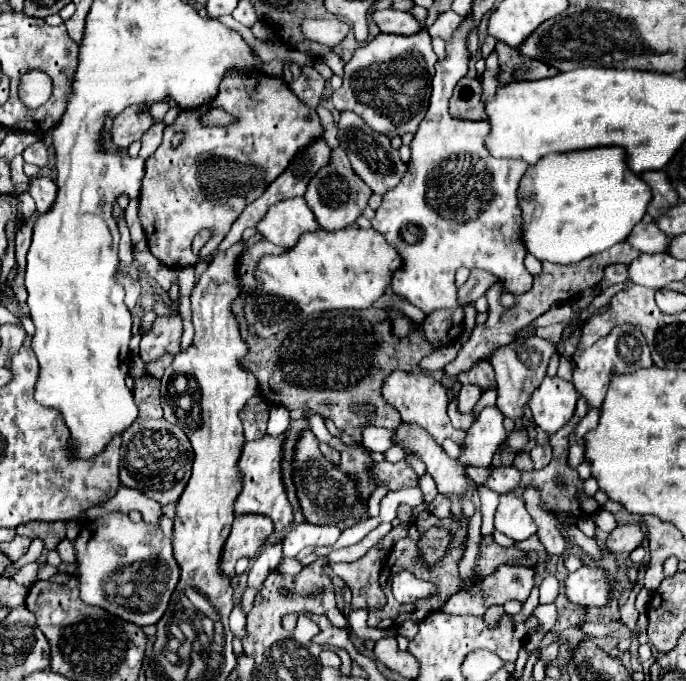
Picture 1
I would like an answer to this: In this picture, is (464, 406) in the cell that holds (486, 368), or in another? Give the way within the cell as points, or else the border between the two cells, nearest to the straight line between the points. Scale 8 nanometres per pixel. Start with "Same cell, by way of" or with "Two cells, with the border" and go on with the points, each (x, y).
Two cells, with the border (463, 385), (473, 384), (477, 387), (480, 387), (481, 391), (483, 391)

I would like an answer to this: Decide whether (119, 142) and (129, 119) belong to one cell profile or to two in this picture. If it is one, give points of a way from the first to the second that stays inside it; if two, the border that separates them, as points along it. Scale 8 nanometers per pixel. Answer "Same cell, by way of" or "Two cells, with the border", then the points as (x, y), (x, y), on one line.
Same cell, by way of (118, 139)

